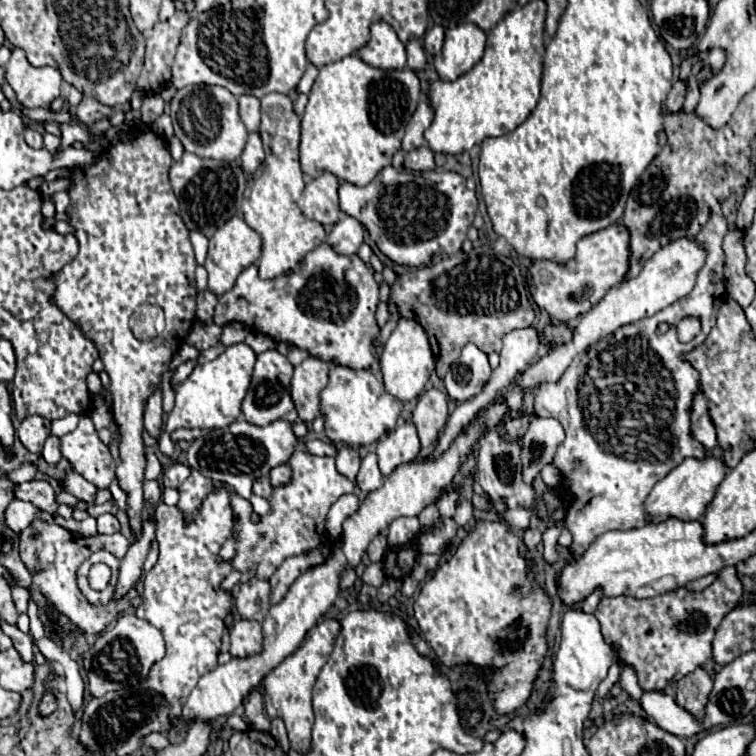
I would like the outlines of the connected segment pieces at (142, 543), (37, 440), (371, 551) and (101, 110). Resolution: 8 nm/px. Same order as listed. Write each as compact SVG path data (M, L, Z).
M144 521L144 527L142 527L142 537L130 545L126 557L122 559L122 565L120 565L120 577L118 577L118 585L116 585L116 593L114 597L122 597L130 587L134 587L140 579L140 573L142 573L142 563L148 555L148 547L150 547L150 541L154 539L154 521Z
M40 415L26 417L18 427L18 439L32 453L42 453L48 435L50 435L50 421Z
M382 533L382 535L378 535L378 537L368 545L368 557L370 557L370 561L372 561L372 563L382 561L386 549L388 549L388 541L386 541L386 535Z
M84 97L82 103L76 107L76 119L86 123L86 125L92 125L104 117L108 117L112 113L112 107L108 105L102 105L100 101L92 99L92 97Z

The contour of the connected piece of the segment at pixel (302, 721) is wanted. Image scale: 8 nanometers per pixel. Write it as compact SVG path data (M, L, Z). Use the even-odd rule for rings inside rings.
M324 619L322 623L318 623L308 639L292 653L288 655L276 669L272 669L266 679L264 679L264 703L266 703L266 713L270 719L280 717L286 725L288 731L288 739L290 739L290 749L298 751L300 755L310 753L310 731L314 725L314 713L312 713L312 687L314 681L320 673L320 669L324 667L324 663L328 661L332 649L334 649L334 641L340 633L340 621L338 619Z

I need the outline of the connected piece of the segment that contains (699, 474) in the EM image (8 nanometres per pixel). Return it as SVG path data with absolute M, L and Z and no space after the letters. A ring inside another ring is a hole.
M706 455L702 459L688 457L684 459L676 469L672 469L662 481L654 485L646 499L646 511L652 515L652 523L660 523L668 517L678 517L678 519L702 519L708 503L716 495L716 489L720 481L726 477L728 467L724 465L724 457L716 455Z

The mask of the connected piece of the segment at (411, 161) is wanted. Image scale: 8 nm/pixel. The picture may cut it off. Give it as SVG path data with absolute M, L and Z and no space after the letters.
M422 145L420 149L412 149L406 153L404 159L404 167L412 169L412 171L426 171L426 169L434 169L434 155L432 149L428 145Z

